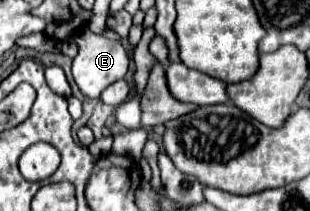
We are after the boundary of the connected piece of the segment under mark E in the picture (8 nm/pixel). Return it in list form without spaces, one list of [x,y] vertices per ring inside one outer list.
[[[81,26],[81,30],[73,36],[73,40],[79,46],[79,54],[73,58],[73,78],[85,96],[99,98],[103,88],[107,88],[109,84],[113,84],[125,76],[127,66],[129,66],[127,50],[123,48],[121,40],[95,36],[87,26]]]

